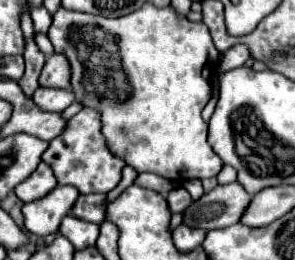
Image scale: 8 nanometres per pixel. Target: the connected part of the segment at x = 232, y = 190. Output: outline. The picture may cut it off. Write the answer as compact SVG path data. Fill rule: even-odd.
M237 181L217 185L213 191L189 205L189 209L183 213L183 223L205 231L235 225L241 219L241 213L245 213L249 207L251 199L253 195L249 195Z

